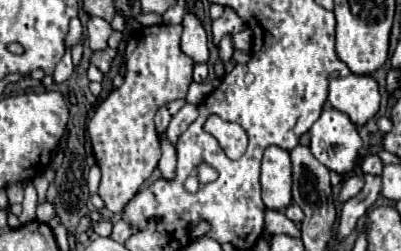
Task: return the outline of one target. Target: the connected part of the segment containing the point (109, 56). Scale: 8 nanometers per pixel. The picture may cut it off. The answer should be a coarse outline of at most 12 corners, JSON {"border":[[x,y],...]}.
{"border":[[113,49],[93,51],[91,65],[101,73],[109,71],[115,57]]}

